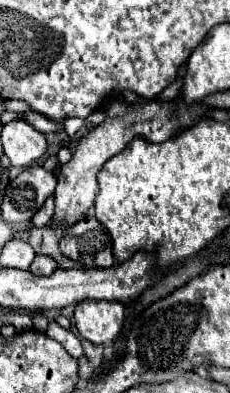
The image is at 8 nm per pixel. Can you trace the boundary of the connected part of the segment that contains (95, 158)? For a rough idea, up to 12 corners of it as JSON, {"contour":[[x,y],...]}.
{"contour":[[139,100],[81,138],[57,176],[53,230],[93,206],[97,172],[133,138],[165,142],[205,110]]}

